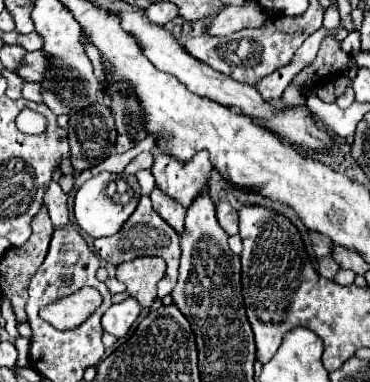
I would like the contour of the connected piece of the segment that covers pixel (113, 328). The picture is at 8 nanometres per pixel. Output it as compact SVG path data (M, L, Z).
M127 298L121 304L113 304L103 314L103 330L117 338L123 338L129 332L131 324L137 320L139 312L141 312L141 306L135 298Z

